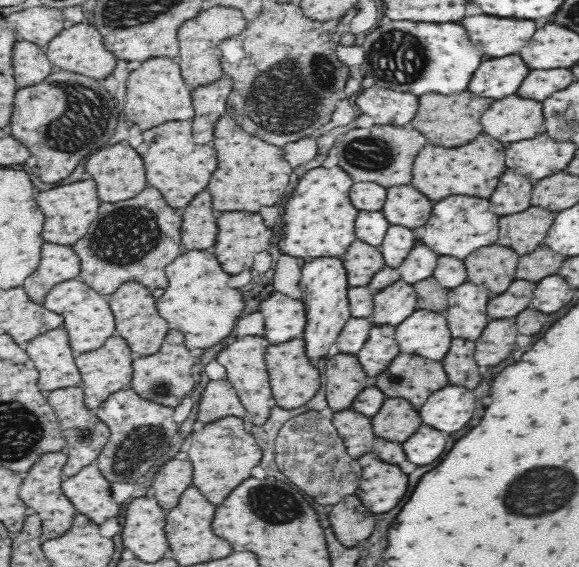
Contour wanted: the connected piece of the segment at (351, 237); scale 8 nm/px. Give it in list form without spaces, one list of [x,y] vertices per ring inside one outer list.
[[[338,166],[310,170],[286,202],[282,214],[284,226],[278,242],[282,254],[303,258],[305,262],[322,257],[342,257],[357,239],[355,220],[359,210],[350,201],[352,184],[352,177]]]

